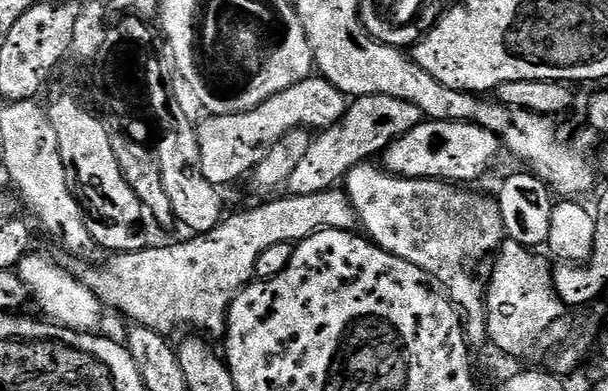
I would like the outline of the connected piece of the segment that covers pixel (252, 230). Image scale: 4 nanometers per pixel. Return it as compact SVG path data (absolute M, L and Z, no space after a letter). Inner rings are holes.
M333 189L330 191L323 191L322 193L310 193L309 195L294 195L291 193L285 194L285 199L272 199L269 203L264 203L261 207L252 207L249 211L240 211L237 215L229 214L227 218L221 221L214 229L210 229L210 233L202 233L201 235L192 235L188 237L185 243L172 243L169 247L152 247L152 245L145 246L143 251L125 251L123 253L116 253L111 256L109 263L104 263L101 267L88 267L82 272L84 284L97 295L104 304L105 308L116 311L121 311L126 318L137 327L145 327L151 331L156 331L158 334L165 337L172 337L175 331L180 331L183 327L193 327L193 332L203 333L205 336L216 337L223 336L228 326L228 310L234 301L236 294L247 287L249 283L256 279L256 266L258 265L258 257L262 253L266 253L266 249L270 249L270 245L278 245L279 243L291 243L293 245L300 243L306 237L310 237L315 231L350 231L355 232L358 227L358 220L356 217L356 210L352 208L352 202L348 200L347 194L343 190Z

